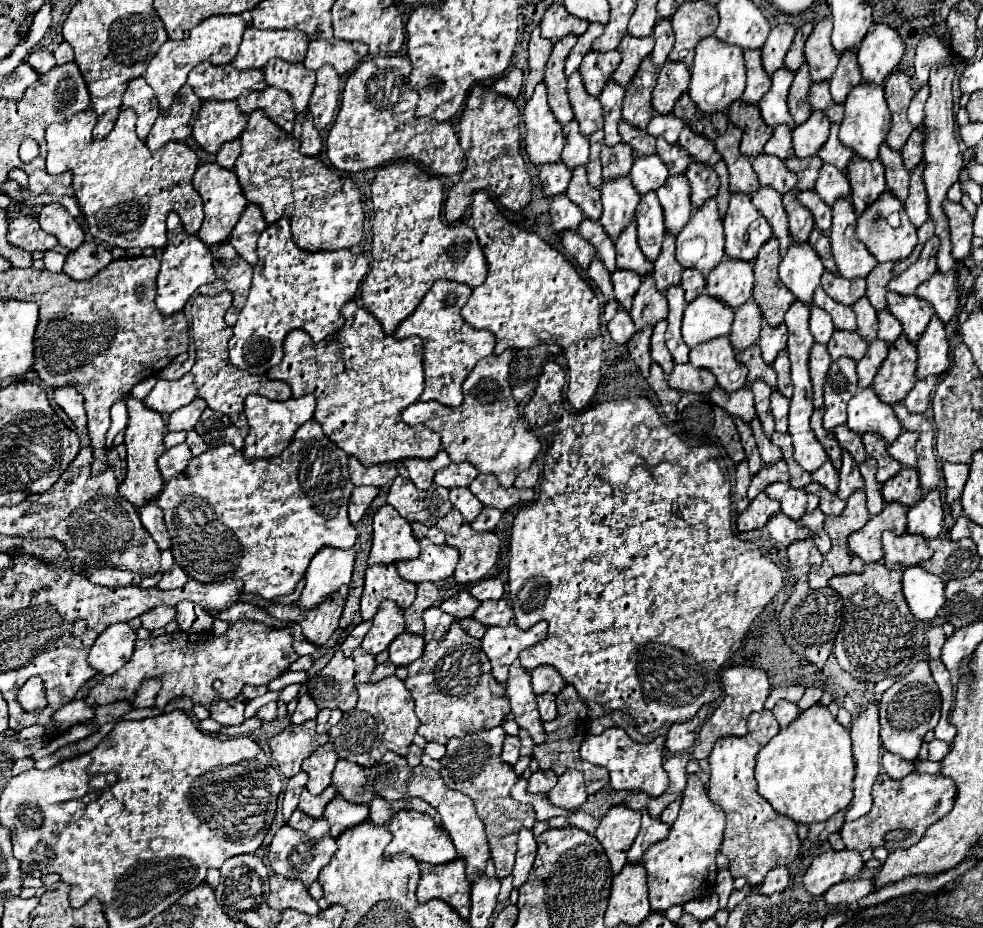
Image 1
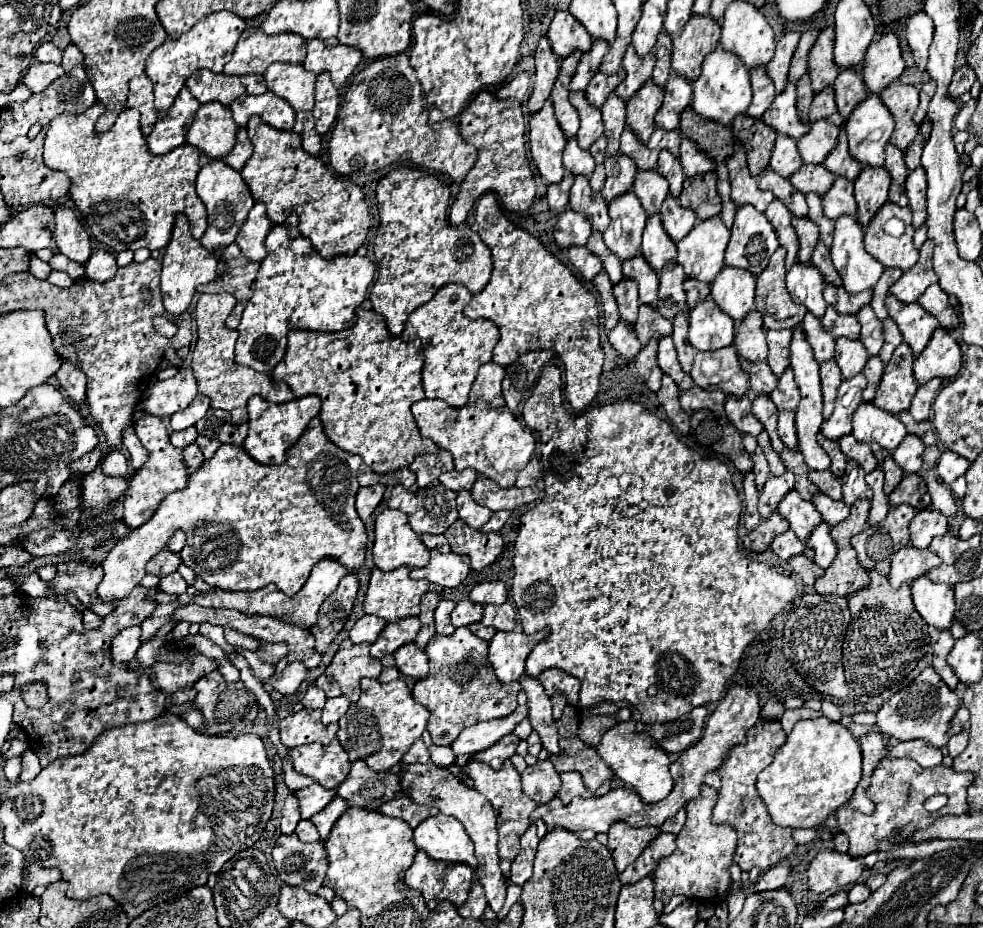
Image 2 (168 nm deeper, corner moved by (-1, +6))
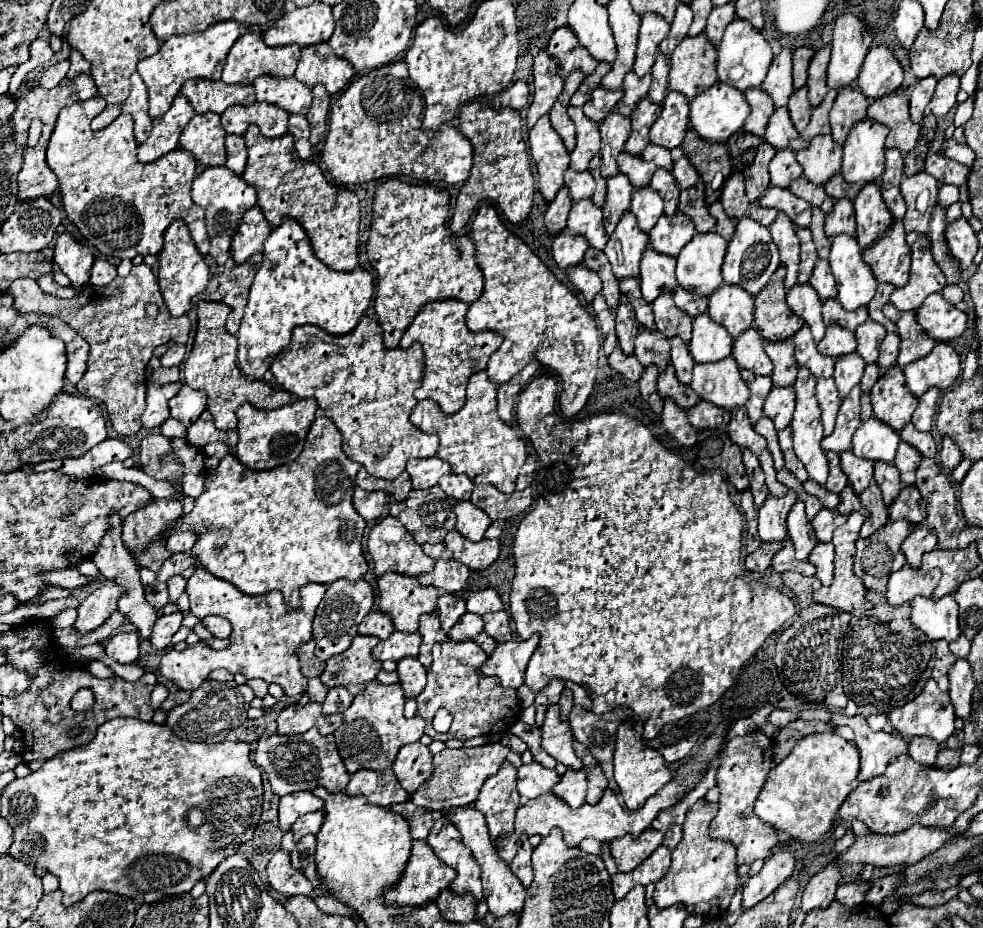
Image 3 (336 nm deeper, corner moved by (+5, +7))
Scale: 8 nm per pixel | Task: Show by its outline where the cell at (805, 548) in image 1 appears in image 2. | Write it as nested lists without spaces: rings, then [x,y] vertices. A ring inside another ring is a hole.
[[[804,554],[792,556],[792,558],[790,558],[790,566],[792,566],[792,570],[802,578],[802,582],[804,582],[806,586],[812,586],[814,580],[824,574],[824,570],[820,570],[820,566],[816,566],[816,562],[810,560],[810,558],[806,558]]]

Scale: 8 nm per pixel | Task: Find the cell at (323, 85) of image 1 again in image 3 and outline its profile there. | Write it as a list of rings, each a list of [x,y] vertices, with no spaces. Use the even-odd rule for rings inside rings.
[[[316,85],[312,89],[312,95],[314,95],[314,101],[312,101],[312,107],[310,107],[306,119],[308,119],[310,129],[312,129],[310,141],[312,141],[312,145],[318,145],[326,137],[326,133],[328,133],[330,97],[328,97],[328,93],[326,93],[326,89],[322,85]]]

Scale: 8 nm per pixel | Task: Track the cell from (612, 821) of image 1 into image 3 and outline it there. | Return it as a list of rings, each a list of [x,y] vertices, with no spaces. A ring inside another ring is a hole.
[[[646,829],[646,833],[640,833],[636,839],[632,835],[624,835],[620,839],[614,839],[610,843],[610,853],[618,865],[618,871],[630,873],[634,871],[646,857],[658,849],[664,841],[664,831]]]

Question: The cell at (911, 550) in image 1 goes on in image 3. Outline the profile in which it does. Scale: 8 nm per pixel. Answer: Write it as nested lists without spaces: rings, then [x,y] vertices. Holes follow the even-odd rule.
[[[904,565],[900,571],[890,575],[886,599],[890,605],[900,607],[904,603],[910,603],[918,595],[932,597],[934,587],[938,585],[938,577],[938,571],[924,573],[922,569],[912,569]]]

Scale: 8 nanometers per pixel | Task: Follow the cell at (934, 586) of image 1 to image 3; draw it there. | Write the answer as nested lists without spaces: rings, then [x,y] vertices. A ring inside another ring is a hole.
[[[946,595],[938,601],[916,597],[912,601],[912,623],[930,641],[938,639],[956,641],[960,637],[958,603],[954,601],[952,595]]]

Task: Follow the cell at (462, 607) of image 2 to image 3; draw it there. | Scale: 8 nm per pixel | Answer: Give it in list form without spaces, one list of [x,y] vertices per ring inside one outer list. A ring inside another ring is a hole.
[[[464,613],[462,619],[450,629],[450,639],[454,641],[472,641],[478,633],[484,631],[484,623],[480,615],[474,613]]]

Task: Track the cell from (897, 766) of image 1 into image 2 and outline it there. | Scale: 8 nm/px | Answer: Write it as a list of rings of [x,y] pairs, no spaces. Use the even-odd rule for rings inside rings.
[[[908,740],[908,742],[898,742],[888,750],[888,758],[912,758],[916,760],[922,768],[934,768],[942,764],[942,754],[938,748],[922,742],[922,740]]]

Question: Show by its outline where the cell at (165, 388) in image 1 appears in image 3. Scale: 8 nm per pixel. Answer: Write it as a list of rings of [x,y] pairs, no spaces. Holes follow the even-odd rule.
[[[150,383],[148,393],[146,393],[146,411],[142,413],[142,427],[144,429],[154,429],[160,427],[168,417],[168,401],[178,393],[182,383],[168,383],[168,385],[158,385]]]

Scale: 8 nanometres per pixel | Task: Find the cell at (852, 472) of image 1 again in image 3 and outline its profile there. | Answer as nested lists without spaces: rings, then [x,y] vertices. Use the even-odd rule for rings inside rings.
[[[848,485],[848,487],[840,493],[838,513],[842,513],[842,515],[850,515],[850,513],[854,513],[854,511],[862,513],[864,517],[868,517],[868,513],[866,513],[864,505],[860,505],[860,501],[858,501],[858,495],[856,495],[856,493],[854,493],[854,489]]]

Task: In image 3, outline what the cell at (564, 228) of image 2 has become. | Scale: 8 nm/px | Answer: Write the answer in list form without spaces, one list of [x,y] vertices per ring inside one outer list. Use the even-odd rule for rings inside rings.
[[[566,233],[556,235],[552,243],[552,255],[560,269],[570,269],[582,263],[586,249],[588,249],[588,241],[584,237],[570,237]]]

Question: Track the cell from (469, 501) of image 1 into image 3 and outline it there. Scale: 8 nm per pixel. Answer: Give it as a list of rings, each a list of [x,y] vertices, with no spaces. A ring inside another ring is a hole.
[[[458,501],[456,503],[456,515],[458,515],[456,531],[460,535],[464,535],[470,541],[482,541],[484,539],[484,533],[492,521],[490,521],[490,517],[486,517],[486,513],[482,509],[472,505],[470,501]]]

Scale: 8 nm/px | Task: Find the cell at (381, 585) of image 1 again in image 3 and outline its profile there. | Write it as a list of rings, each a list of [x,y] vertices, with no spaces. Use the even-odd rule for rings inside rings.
[[[386,573],[378,577],[376,583],[376,607],[392,617],[398,631],[416,633],[420,615],[434,613],[438,609],[440,591],[434,587],[422,587],[416,577]]]

